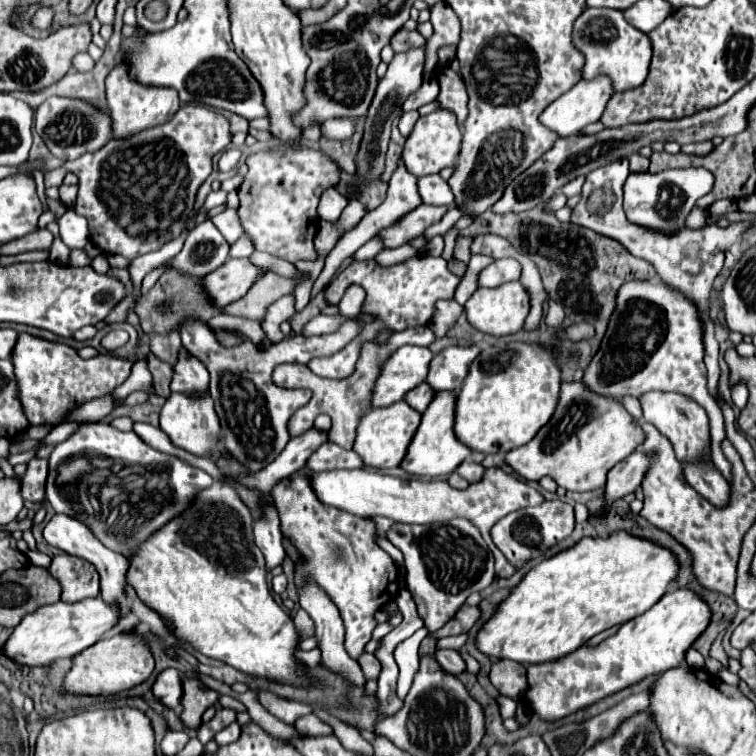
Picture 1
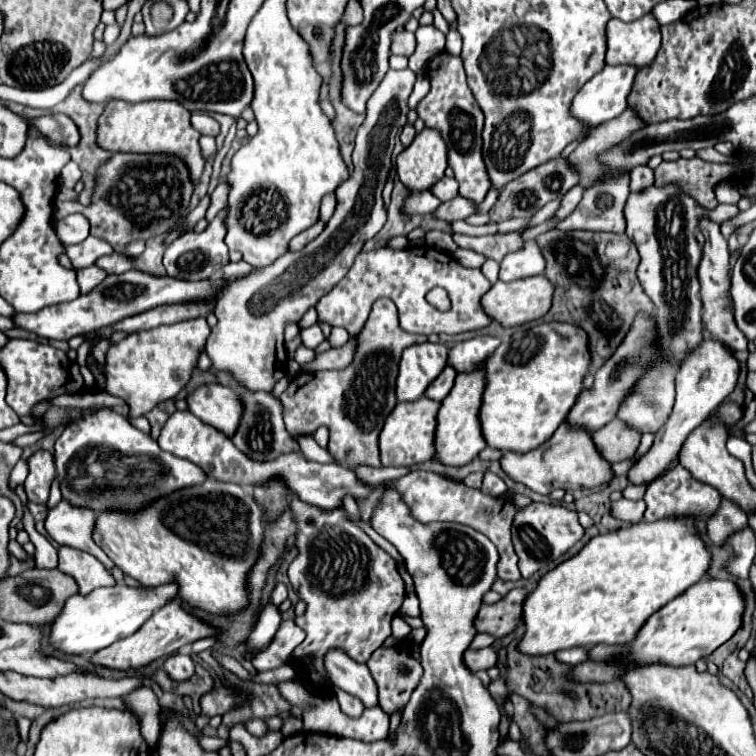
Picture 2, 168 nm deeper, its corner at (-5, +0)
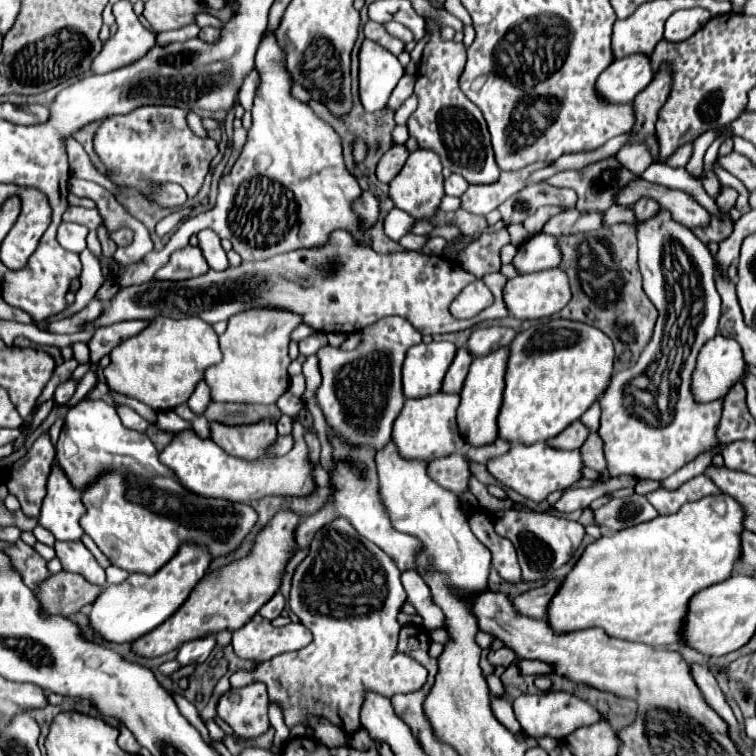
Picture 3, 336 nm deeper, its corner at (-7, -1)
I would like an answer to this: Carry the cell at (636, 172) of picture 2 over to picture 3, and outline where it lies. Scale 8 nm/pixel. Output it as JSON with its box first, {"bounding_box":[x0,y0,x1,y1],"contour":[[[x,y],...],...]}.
{"bounding_box":[633,198,659,220],"contour":[[[641,198],[641,200],[637,200],[637,204],[633,206],[633,210],[635,210],[635,214],[637,214],[637,218],[639,220],[647,220],[647,218],[651,218],[655,212],[657,212],[657,208],[659,208],[659,204],[657,204],[657,200],[653,200],[653,198]]]}

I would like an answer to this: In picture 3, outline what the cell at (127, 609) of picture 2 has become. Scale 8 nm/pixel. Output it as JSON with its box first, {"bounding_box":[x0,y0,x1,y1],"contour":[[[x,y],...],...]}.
{"bounding_box":[89,544,211,642],"contour":[[[183,544],[179,552],[153,576],[145,574],[131,574],[123,584],[117,586],[105,586],[103,592],[97,596],[97,600],[91,604],[89,612],[89,626],[97,636],[101,636],[107,642],[135,642],[143,634],[147,634],[151,628],[151,620],[157,624],[165,622],[189,596],[191,588],[203,578],[207,566],[211,564],[211,556],[205,548]]]}

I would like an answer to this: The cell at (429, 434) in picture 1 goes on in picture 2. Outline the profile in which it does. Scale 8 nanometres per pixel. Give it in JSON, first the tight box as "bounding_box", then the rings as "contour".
{"bounding_box":[435,367,487,467],"contour":[[[483,367],[469,373],[459,373],[451,393],[447,395],[447,399],[443,399],[437,415],[437,435],[435,435],[435,449],[437,449],[435,459],[439,459],[441,463],[453,467],[467,465],[473,457],[477,457],[487,447],[479,423],[479,409],[481,409],[485,385],[487,379]]]}

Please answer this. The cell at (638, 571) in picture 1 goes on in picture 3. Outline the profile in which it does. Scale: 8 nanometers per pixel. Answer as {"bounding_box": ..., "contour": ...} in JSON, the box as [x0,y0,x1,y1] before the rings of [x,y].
{"bounding_box":[547,496,743,648],"contour":[[[707,496],[681,506],[681,510],[675,514],[657,516],[645,524],[637,524],[591,542],[547,606],[547,622],[551,630],[555,634],[567,634],[587,628],[601,628],[611,638],[643,642],[655,648],[675,644],[679,640],[679,628],[685,618],[689,598],[711,584],[727,580],[735,560],[741,554],[739,536],[743,530],[743,512],[731,496],[723,496],[723,500],[727,500],[725,514],[719,514],[713,508],[717,498]]]}

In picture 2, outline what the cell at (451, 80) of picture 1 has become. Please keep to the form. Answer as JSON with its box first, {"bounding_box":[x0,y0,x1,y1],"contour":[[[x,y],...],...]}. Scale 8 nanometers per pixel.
{"bounding_box":[417,51,491,203],"contour":[[[447,51],[435,55],[429,63],[427,75],[431,89],[417,105],[417,115],[425,121],[427,129],[437,129],[447,143],[447,163],[459,181],[459,193],[467,195],[467,199],[475,199],[475,203],[481,203],[491,189],[491,179],[483,161],[483,111],[467,87],[461,55],[451,55]]]}

